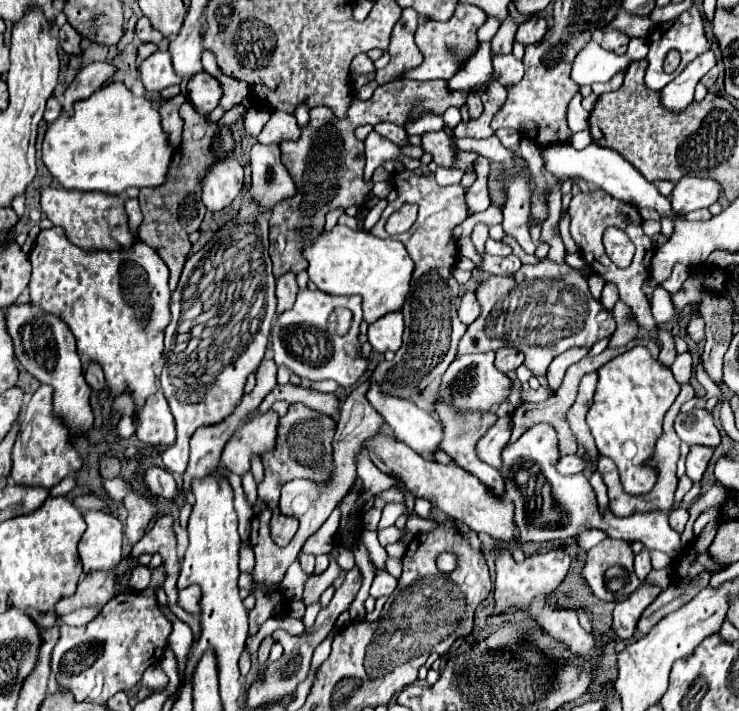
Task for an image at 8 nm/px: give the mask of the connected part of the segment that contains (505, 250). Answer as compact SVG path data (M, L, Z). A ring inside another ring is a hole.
M487 239L487 253L489 255L501 255L501 257L507 257L511 255L511 247L503 241L493 241L493 239Z

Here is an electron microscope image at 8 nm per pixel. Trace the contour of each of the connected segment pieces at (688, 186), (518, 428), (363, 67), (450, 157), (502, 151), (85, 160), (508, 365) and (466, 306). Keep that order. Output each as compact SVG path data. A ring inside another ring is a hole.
M685 175L675 185L669 199L671 199L673 211L683 215L683 213L713 205L717 201L719 193L721 193L721 187L713 179L699 179L699 177L687 177Z
M635 339L635 341L627 343L625 347L605 349L601 355L581 359L579 363L575 363L575 365L571 365L571 367L567 369L567 373L565 373L565 377L563 377L561 387L559 387L559 389L557 389L557 391L555 391L547 401L543 401L543 403L521 403L521 405L513 411L513 415L511 415L511 421L513 421L511 441L515 441L517 437L521 437L521 433L525 433L525 431L527 431L527 427L531 427L531 425L535 425L535 423L549 423L551 427L555 427L555 431L557 431L557 435L559 435L559 455L573 455L573 453L577 451L577 443L575 443L575 437L571 435L571 431L569 431L569 427L567 427L567 423L565 423L565 411L567 411L567 407L571 407L571 405L573 405L573 401L575 401L575 395L577 395L577 387L579 387L581 377L583 377L585 373L597 371L603 363L611 361L613 357L617 357L617 355L625 353L627 349L631 349L631 347L635 347L635 345L643 345L643 347L647 347L647 349L651 351L651 357L657 357L657 355L659 355L659 347L655 345L655 341L651 341L651 339Z
M357 55L351 63L351 73L353 75L369 75L369 73L375 73L375 65L373 61L367 57L367 55Z
M445 131L425 133L421 147L423 147L425 153L431 153L431 155L433 155L433 161L435 161L439 167L451 169L451 167L455 165L455 161L457 161L457 157L455 157L457 147L455 147L453 139L451 139Z
M495 135L489 139L483 139L483 141L473 139L473 151L487 157L491 163L511 163L511 159L513 159L513 151L505 149Z
M111 81L95 91L89 99L75 103L73 115L61 111L61 115L49 123L43 139L43 163L61 187L79 191L103 191L109 195L119 195L129 187L143 189L165 183L171 155L173 149L169 147L167 135L161 129L157 105L153 105L149 97L133 97L121 81Z
M501 347L499 351L495 351L495 367L503 373L515 371L523 363L523 359L523 353L513 347Z
M467 291L463 297L461 297L461 305L459 305L459 319L469 325L473 323L475 319L479 317L479 303L475 299L475 293L473 291Z

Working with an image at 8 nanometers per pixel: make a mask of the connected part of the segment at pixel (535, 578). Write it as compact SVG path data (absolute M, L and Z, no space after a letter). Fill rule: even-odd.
M561 549L553 551L553 555L535 555L535 557L527 557L523 563L515 563L509 551L501 551L501 555L495 561L497 567L497 577L495 577L495 609L493 613L499 615L507 609L519 609L525 611L529 615L533 615L533 619L539 623L539 627L553 637L555 641L565 645L565 651L573 657L585 657L591 655L595 651L599 651L599 643L593 635L585 633L577 621L575 611L567 609L567 607L557 607L555 603L551 603L551 595L557 591L557 587L563 583L567 571L571 565L571 557L567 553L563 553Z

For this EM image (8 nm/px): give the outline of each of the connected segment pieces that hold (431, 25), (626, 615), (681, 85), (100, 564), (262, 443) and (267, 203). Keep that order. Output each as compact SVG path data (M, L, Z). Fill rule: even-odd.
M459 3L459 7L455 9L455 15L445 21L445 23L439 23L439 21L423 21L419 23L417 27L417 33L415 33L415 43L419 45L425 61L413 69L411 73L407 73L409 79L417 79L417 81L427 81L427 79L451 79L459 65L463 61L467 61L479 47L479 41L477 41L477 29L487 21L487 15L483 9L475 7L475 5L469 5L469 3Z
M641 585L635 593L631 593L625 601L619 601L613 611L613 623L611 629L619 639L631 639L637 627L637 621L643 613L643 609L659 595L657 587Z
M711 51L699 55L695 61L691 61L667 87L659 91L659 101L663 103L663 109L671 113L681 113L691 105L693 91L699 79L715 65L715 55Z
M85 511L83 517L87 523L87 531L79 541L83 573L115 569L121 561L123 525L107 511Z
M273 409L263 415L255 415L253 419L243 423L227 441L221 463L237 475L249 473L253 457L261 457L265 451L275 449L277 425L279 415Z
M255 143L251 149L251 199L261 211L271 211L275 203L295 195L295 181L283 167L277 145Z

